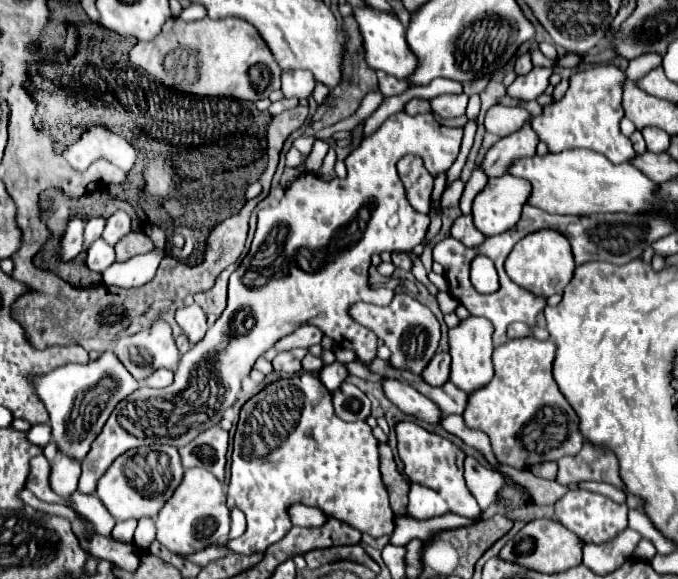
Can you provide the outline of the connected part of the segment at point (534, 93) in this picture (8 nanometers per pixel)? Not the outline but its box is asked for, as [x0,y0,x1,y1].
[507,66,553,102]

